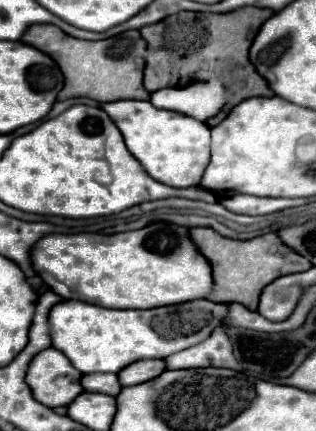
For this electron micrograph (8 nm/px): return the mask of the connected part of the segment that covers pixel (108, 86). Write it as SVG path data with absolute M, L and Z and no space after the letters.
M30 25L20 37L22 43L48 53L48 33L50 33L50 57L60 65L66 81L58 99L68 97L90 97L94 101L118 101L118 99L150 99L150 93L142 87L142 69L144 69L144 51L146 41L138 31L126 31L114 39L102 41L80 41L66 35L66 55L64 55L64 31L56 25Z

